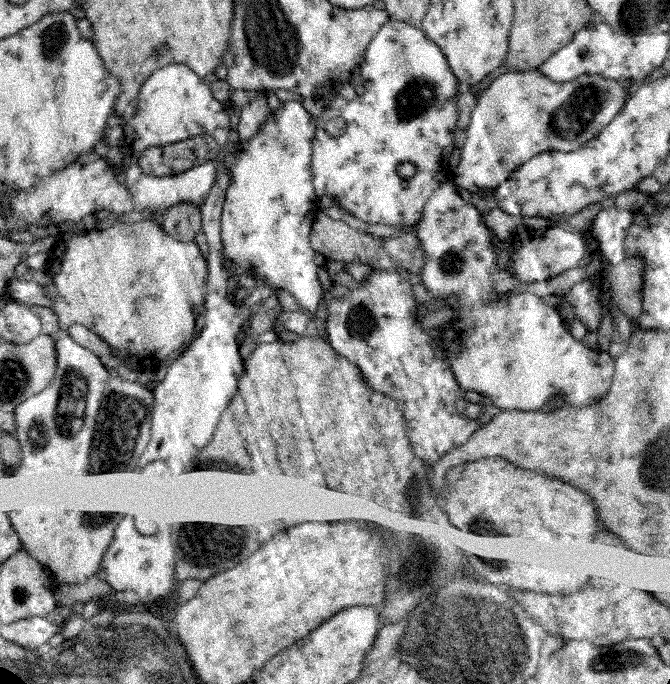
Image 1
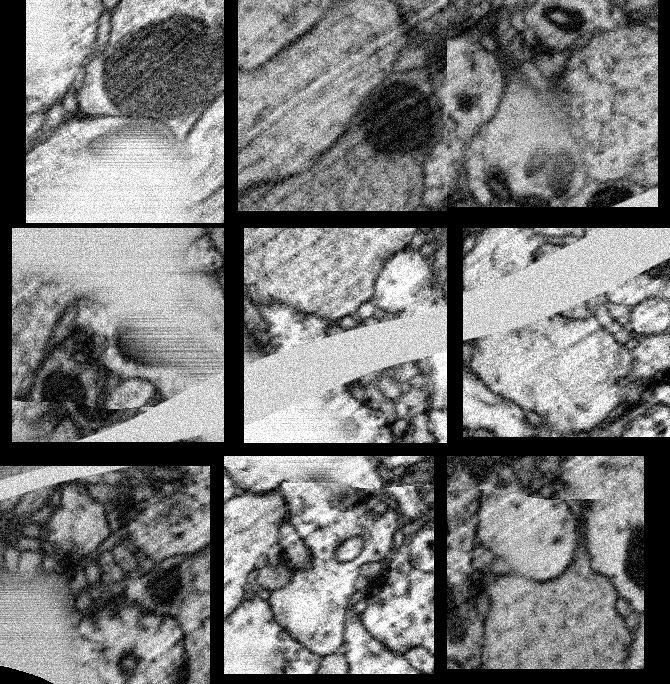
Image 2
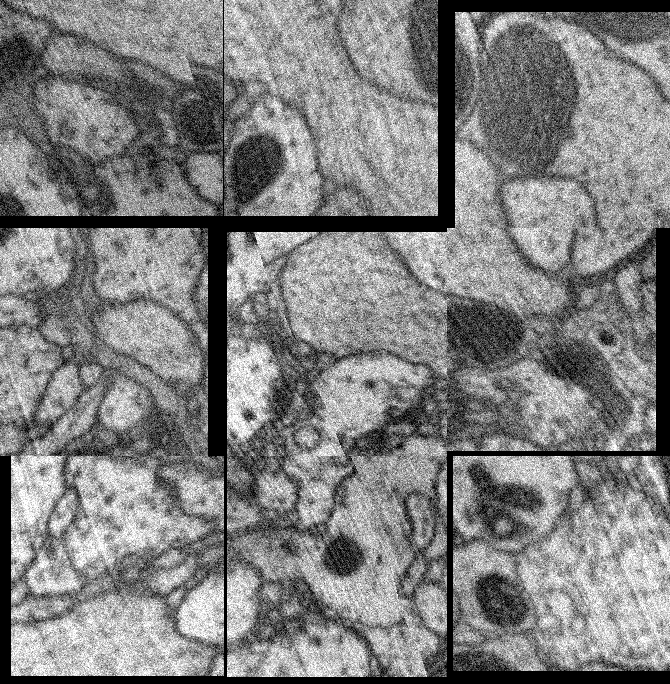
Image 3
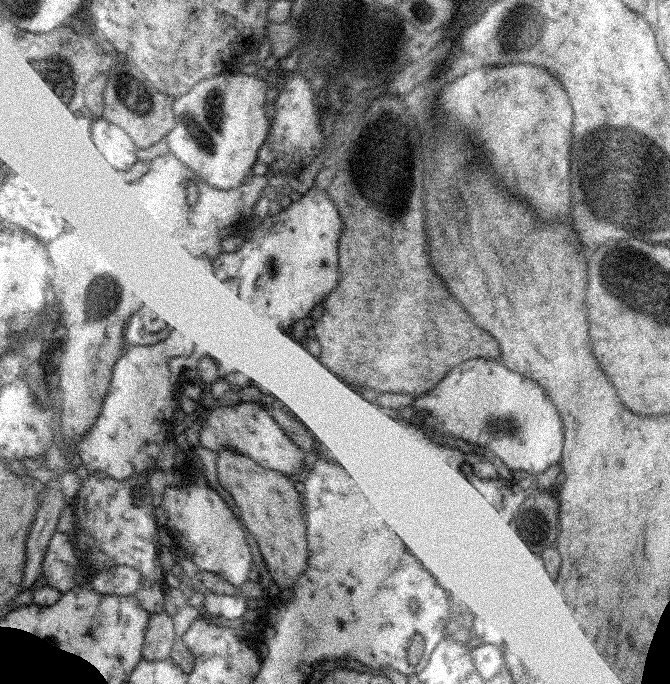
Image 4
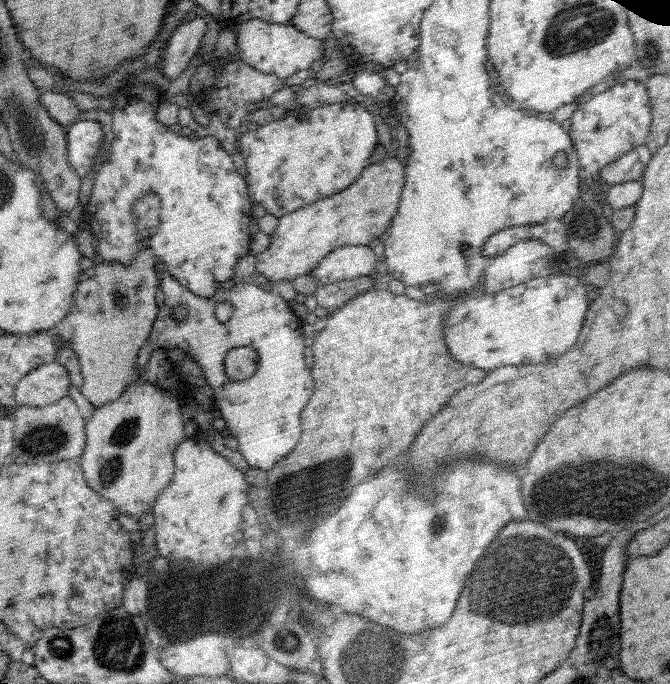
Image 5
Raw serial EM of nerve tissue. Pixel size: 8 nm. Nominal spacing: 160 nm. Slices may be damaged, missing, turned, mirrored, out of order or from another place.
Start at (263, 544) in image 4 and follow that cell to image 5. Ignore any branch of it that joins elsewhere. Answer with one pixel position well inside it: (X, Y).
(357, 217)

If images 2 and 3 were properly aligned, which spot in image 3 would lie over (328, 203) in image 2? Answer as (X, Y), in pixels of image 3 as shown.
(413, 311)

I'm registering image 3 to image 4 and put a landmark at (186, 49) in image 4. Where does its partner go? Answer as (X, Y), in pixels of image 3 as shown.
(565, 554)

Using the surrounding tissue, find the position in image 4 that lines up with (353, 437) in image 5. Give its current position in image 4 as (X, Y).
(396, 262)

